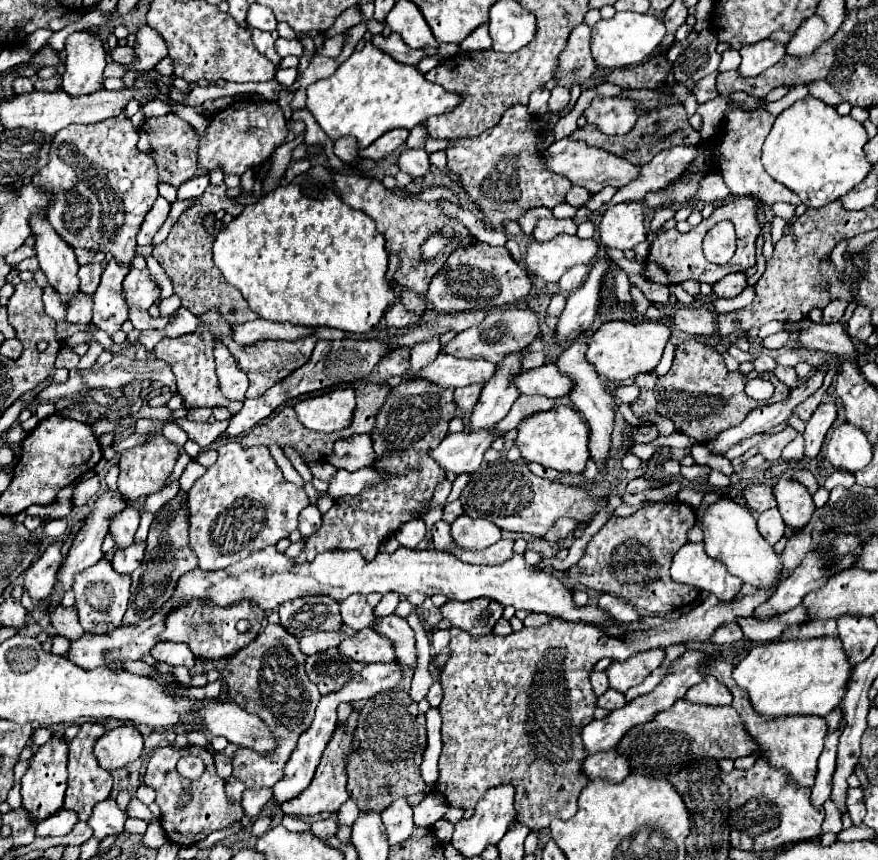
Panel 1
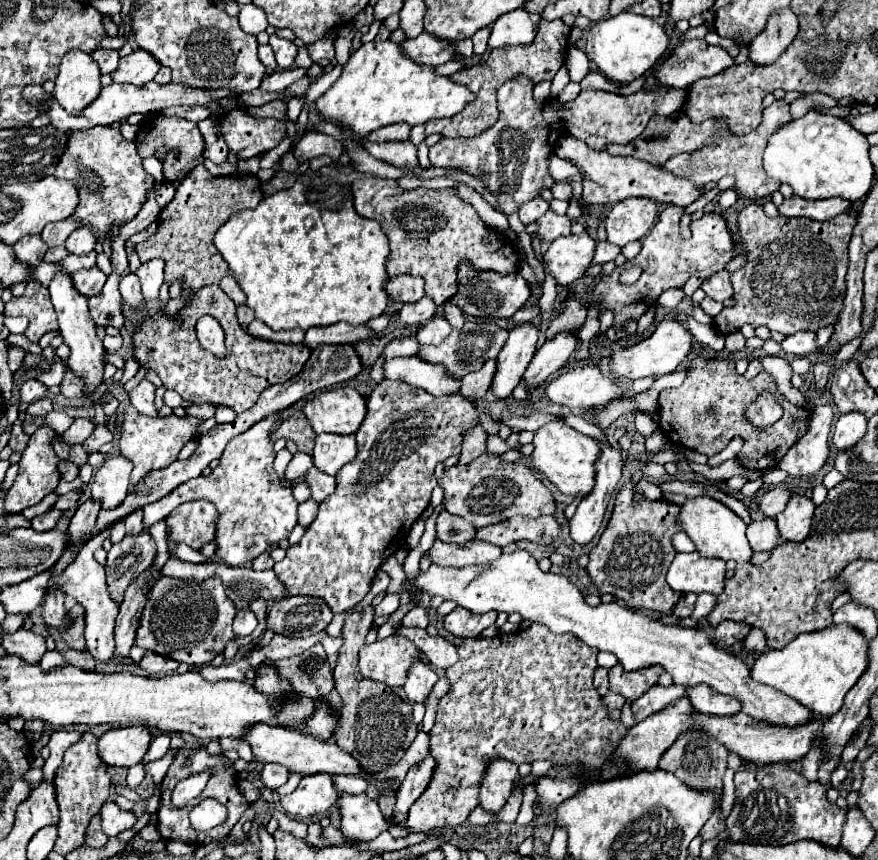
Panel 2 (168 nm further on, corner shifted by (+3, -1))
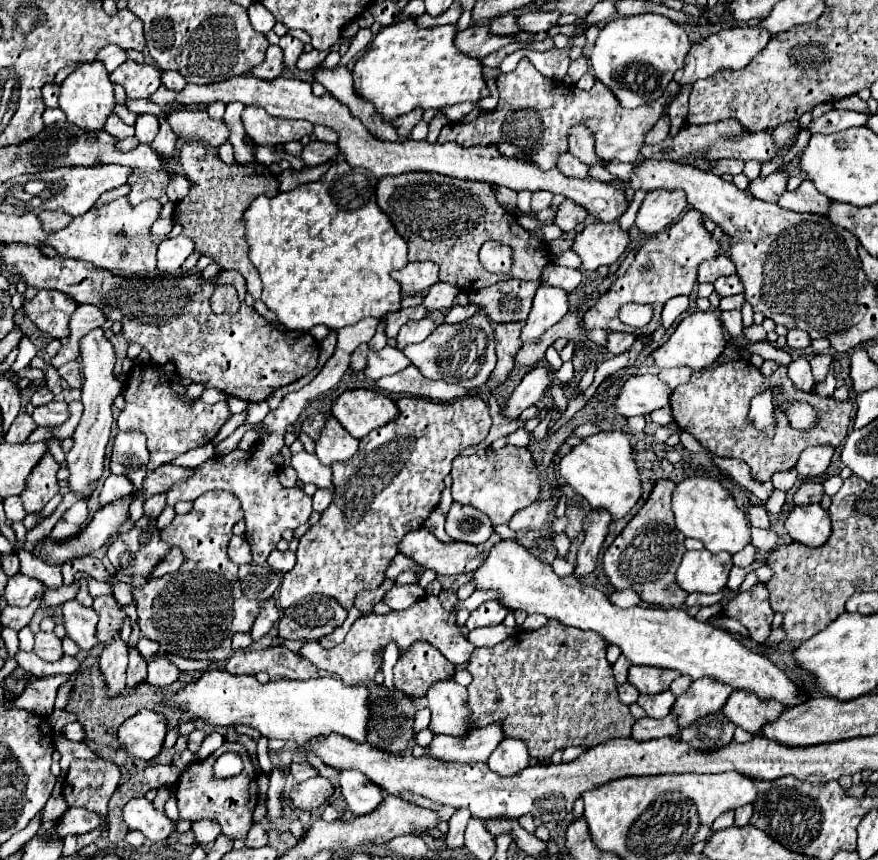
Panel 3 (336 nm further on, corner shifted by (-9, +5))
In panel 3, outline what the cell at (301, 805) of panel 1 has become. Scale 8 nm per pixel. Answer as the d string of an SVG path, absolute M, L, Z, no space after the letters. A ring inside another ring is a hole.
M322 775L306 779L304 783L298 783L296 787L292 787L292 791L290 791L292 803L302 811L318 809L320 805L328 803L332 799L332 795L334 795L334 787Z

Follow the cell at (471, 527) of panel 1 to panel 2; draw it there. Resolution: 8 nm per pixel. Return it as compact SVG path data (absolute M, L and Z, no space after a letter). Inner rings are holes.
M516 515L508 521L500 521L500 525L488 525L476 531L476 539L494 543L498 547L504 547L512 541L516 543L520 539L528 539L540 545L552 545L558 535L560 535L560 525L552 515L544 515L536 519Z

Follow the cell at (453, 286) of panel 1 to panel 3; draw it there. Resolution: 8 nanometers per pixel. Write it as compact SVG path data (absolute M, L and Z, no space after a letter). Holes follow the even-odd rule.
M498 281L482 291L470 293L470 303L478 305L494 323L526 321L538 287L540 281Z

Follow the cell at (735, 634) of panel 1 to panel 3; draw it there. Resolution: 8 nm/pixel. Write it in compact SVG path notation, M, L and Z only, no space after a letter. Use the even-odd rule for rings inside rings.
M756 583L752 591L734 595L726 605L726 615L738 619L756 643L764 643L770 633L774 611L768 605L768 591L762 583Z

